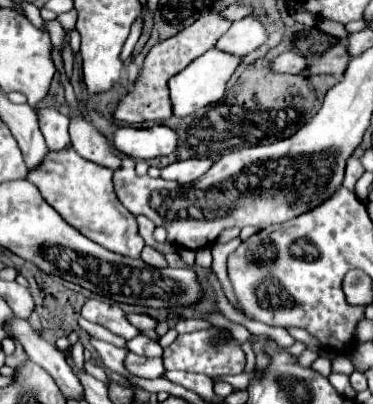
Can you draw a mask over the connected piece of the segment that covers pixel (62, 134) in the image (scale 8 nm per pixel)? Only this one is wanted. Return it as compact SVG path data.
M37 109L37 117L39 117L41 133L51 151L61 151L61 149L69 147L69 143L71 143L69 119L63 113L59 113L55 109Z

